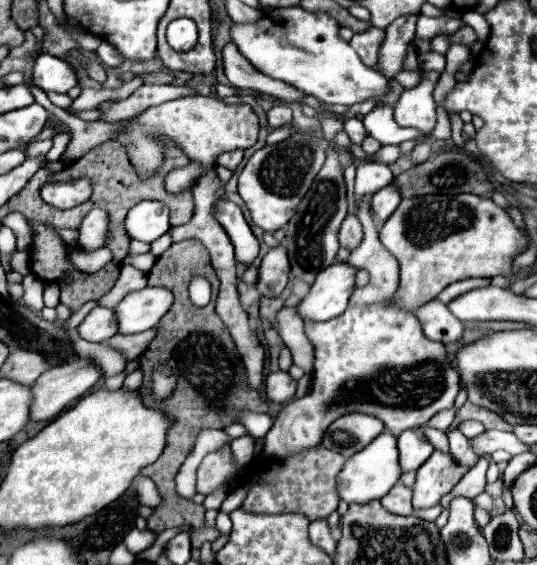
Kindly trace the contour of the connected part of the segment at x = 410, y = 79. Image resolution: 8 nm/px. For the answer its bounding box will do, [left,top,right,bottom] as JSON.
[395,70,423,88]

